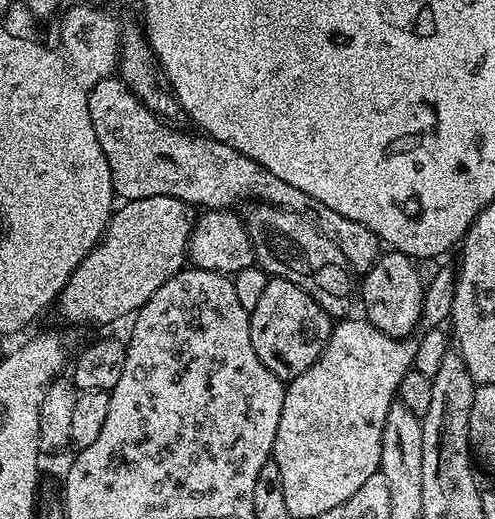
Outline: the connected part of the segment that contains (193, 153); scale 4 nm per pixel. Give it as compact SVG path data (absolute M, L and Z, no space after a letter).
M111 74L103 78L100 82L96 82L96 86L91 90L90 97L88 98L88 114L92 114L92 126L96 130L96 138L100 138L100 150L104 150L104 158L108 160L108 170L112 172L112 186L115 193L123 201L139 200L140 198L152 198L153 196L171 196L172 198L180 198L186 204L197 206L203 204L201 207L206 210L226 210L234 204L237 200L242 200L245 196L254 196L255 201L263 204L275 204L277 208L287 208L289 212L297 212L298 215L306 217L318 228L323 236L326 236L332 242L336 242L336 246L340 246L340 254L344 254L344 258L350 264L351 269L355 273L364 274L370 267L375 264L380 255L380 241L378 235L372 230L368 230L368 226L364 226L360 222L352 222L352 218L344 218L344 214L336 214L336 210L328 210L328 206L324 206L324 202L320 202L316 198L312 198L308 194L304 194L304 190L296 190L296 186L288 186L288 182L284 182L284 178L276 178L276 174L272 174L260 162L256 162L251 156L240 154L232 146L228 146L219 140L211 140L205 135L197 134L198 136L189 136L186 132L177 132L174 128L169 128L169 123L163 122L155 112L148 110L148 106L144 106L140 102L140 98L136 98L132 94L132 90L125 82L117 75Z

